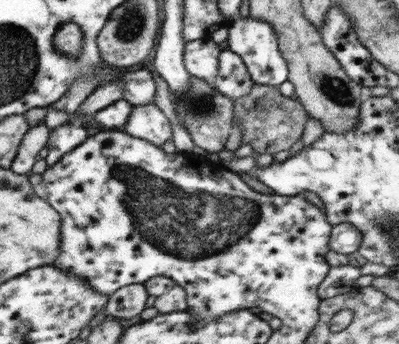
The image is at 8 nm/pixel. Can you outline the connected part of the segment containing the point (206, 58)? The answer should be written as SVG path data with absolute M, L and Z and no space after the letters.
M193 40L186 42L183 51L183 64L194 77L203 79L211 86L219 75L219 44L213 40Z

